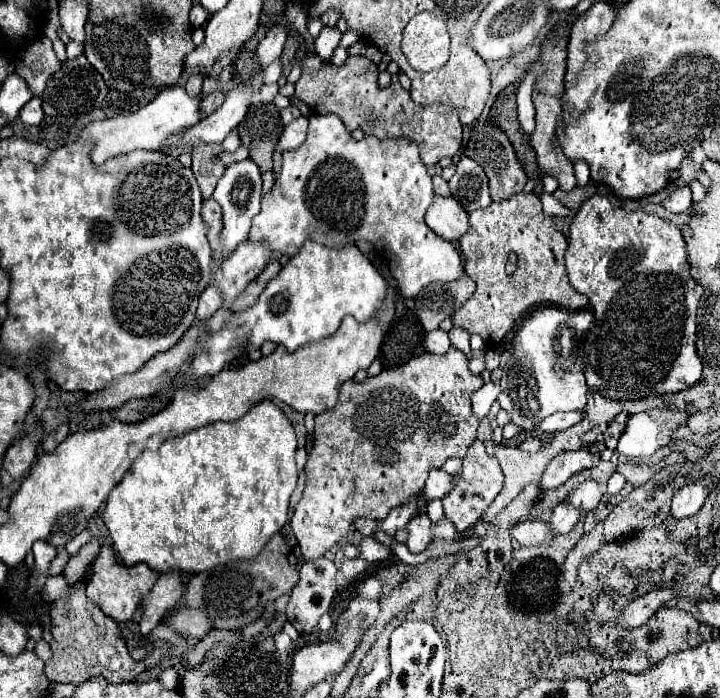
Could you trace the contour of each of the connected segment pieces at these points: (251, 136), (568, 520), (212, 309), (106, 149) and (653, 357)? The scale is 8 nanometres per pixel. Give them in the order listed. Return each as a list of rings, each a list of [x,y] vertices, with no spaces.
[[[274,103],[250,107],[246,119],[236,127],[242,145],[250,149],[250,159],[260,167],[262,173],[272,169],[272,153],[282,129],[284,125],[280,111]]]
[[[556,505],[552,511],[552,521],[550,521],[550,529],[554,533],[568,533],[580,519],[580,509],[572,509],[572,505]]]
[[[208,285],[208,287],[204,289],[204,293],[200,295],[200,305],[198,305],[198,313],[196,313],[196,317],[198,317],[200,321],[210,319],[220,307],[222,307],[220,289],[216,289],[214,285]]]
[[[174,85],[174,87],[162,89],[148,105],[138,109],[136,113],[116,115],[116,117],[106,119],[106,121],[90,123],[80,135],[94,143],[92,161],[96,165],[102,165],[104,161],[108,161],[116,155],[130,153],[130,151],[136,151],[136,149],[162,151],[162,147],[168,143],[168,137],[174,137],[176,133],[184,133],[184,129],[188,129],[192,125],[198,125],[202,121],[200,101],[202,101],[202,95],[190,97],[186,93],[186,89]]]
[[[594,195],[582,205],[582,209],[578,211],[578,215],[570,227],[570,243],[568,243],[568,251],[566,251],[566,271],[568,271],[570,285],[576,289],[576,293],[584,293],[588,297],[590,309],[594,313],[592,327],[588,329],[586,341],[584,341],[584,351],[586,351],[584,375],[586,375],[586,383],[588,383],[590,391],[596,391],[602,397],[612,399],[612,401],[640,401],[640,399],[654,397],[654,395],[680,393],[700,381],[702,361],[696,353],[696,309],[702,299],[702,285],[690,277],[688,251],[686,251],[684,239],[680,235],[680,229],[672,221],[660,219],[658,215],[650,215],[644,211],[628,211],[626,213],[622,207],[614,207],[608,201],[608,197]]]

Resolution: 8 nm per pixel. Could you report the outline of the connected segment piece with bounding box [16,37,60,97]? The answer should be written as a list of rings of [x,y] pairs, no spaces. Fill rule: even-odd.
[[[42,37],[28,45],[28,49],[24,51],[24,55],[16,67],[16,75],[20,75],[30,85],[32,93],[36,97],[40,97],[46,87],[46,81],[58,69],[60,69],[60,61],[52,49],[52,43],[50,43],[50,39]]]

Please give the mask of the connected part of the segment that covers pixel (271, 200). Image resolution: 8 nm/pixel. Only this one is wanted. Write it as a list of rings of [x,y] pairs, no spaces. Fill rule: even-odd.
[[[310,115],[310,127],[308,127],[308,137],[306,141],[296,149],[296,151],[290,151],[290,153],[284,153],[282,155],[282,171],[272,187],[272,191],[262,199],[262,211],[252,219],[252,229],[250,229],[250,241],[266,241],[276,253],[282,253],[282,255],[296,255],[302,247],[302,243],[306,239],[316,239],[328,247],[344,247],[344,245],[354,245],[358,241],[368,241],[372,243],[386,259],[388,259],[388,267],[390,267],[390,273],[392,277],[396,279],[398,283],[398,289],[400,289],[400,295],[406,297],[406,299],[414,299],[420,289],[424,289],[426,285],[430,283],[450,283],[450,281],[458,281],[458,277],[464,273],[462,269],[462,259],[460,259],[460,253],[454,249],[452,243],[444,241],[442,237],[438,237],[426,223],[424,223],[424,211],[428,209],[428,205],[432,203],[434,199],[434,191],[432,191],[432,179],[426,171],[426,165],[420,161],[418,157],[418,147],[412,143],[412,141],[406,141],[406,139],[396,139],[396,141],[378,141],[376,137],[364,137],[362,141],[356,141],[352,139],[352,135],[346,131],[344,123],[340,121],[340,117],[336,115]]]

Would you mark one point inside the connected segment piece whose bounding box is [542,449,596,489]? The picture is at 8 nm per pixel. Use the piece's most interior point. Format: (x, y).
(562, 467)

